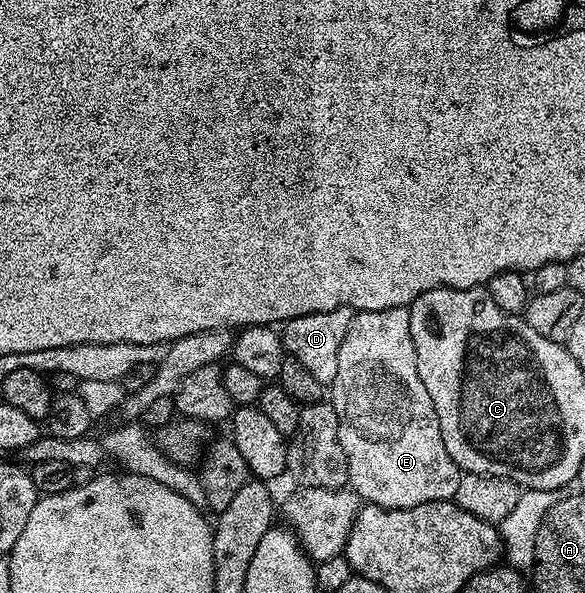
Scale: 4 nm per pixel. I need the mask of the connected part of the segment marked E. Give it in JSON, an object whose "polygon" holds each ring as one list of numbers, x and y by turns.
{"polygon":[[408,307,388,308,374,312,357,312,351,326,347,330,347,338,343,338,343,346,339,346,339,371,331,385,331,403,339,418,339,442,343,446,343,454,347,454,347,470,352,491,361,497,362,501,377,504,381,508,410,508,436,500,453,500,459,490,461,469,447,454,447,446,443,446,443,434,439,434,439,418,435,418,435,405,427,395,423,382,419,382,419,366,415,362,415,342,411,342,411,318]]}

